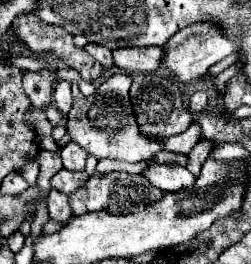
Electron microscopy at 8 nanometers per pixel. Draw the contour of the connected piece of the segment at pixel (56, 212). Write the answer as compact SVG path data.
M54 188L48 194L48 210L50 210L50 218L56 222L66 222L72 216L68 196L64 192L54 190Z

